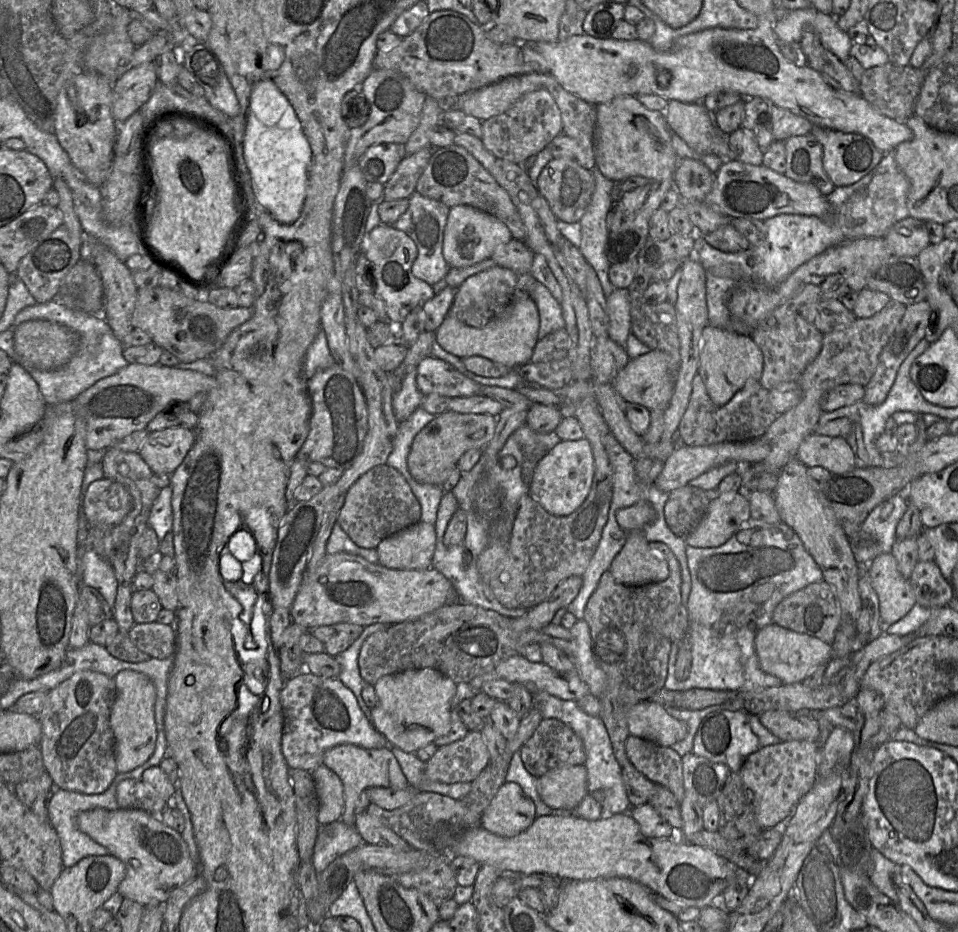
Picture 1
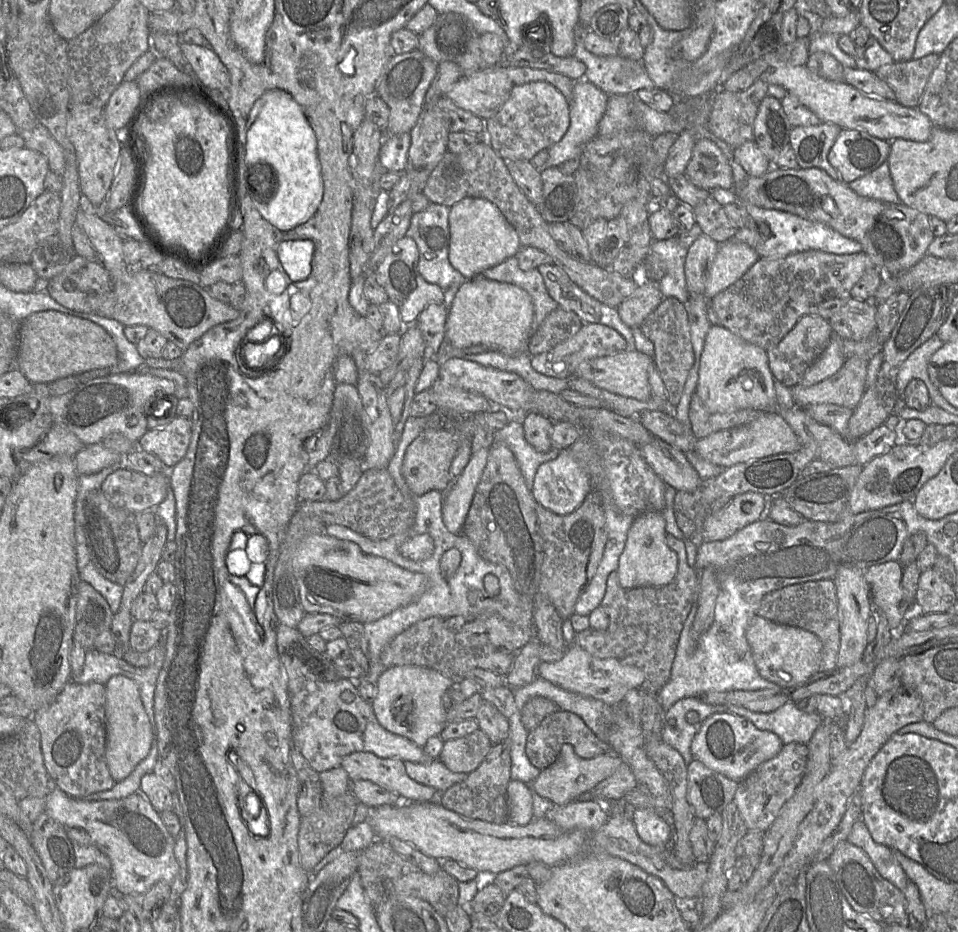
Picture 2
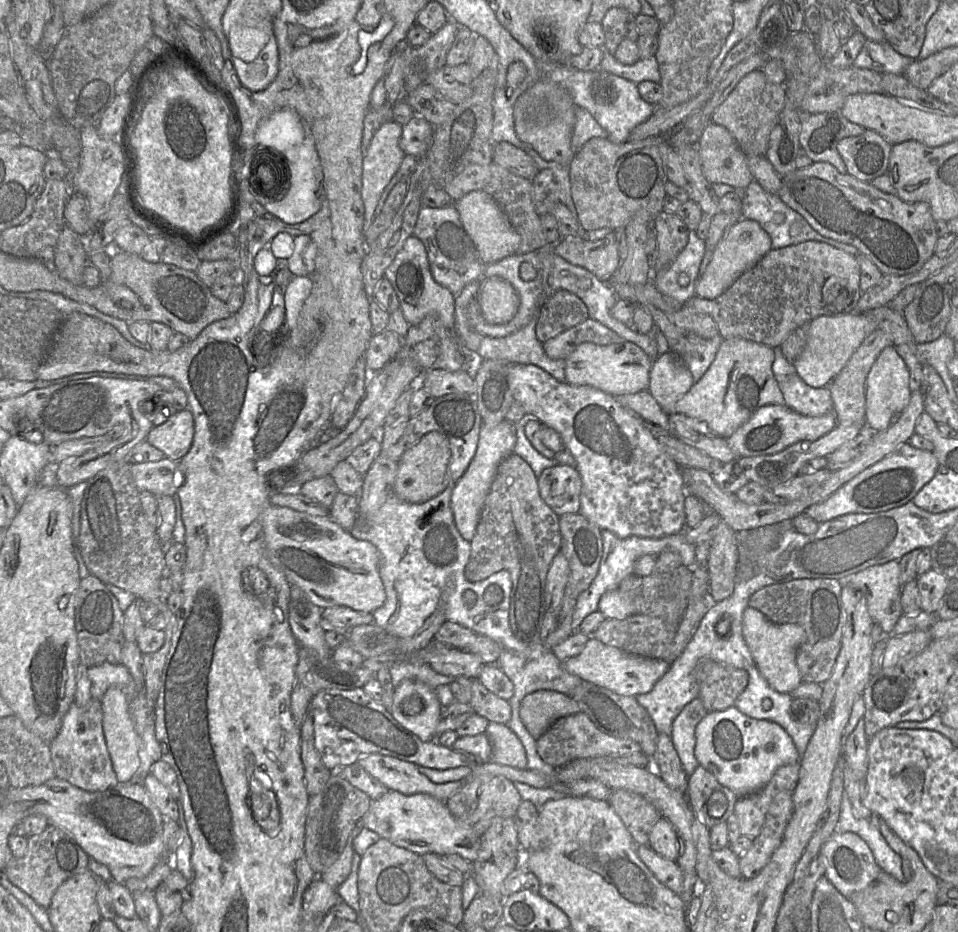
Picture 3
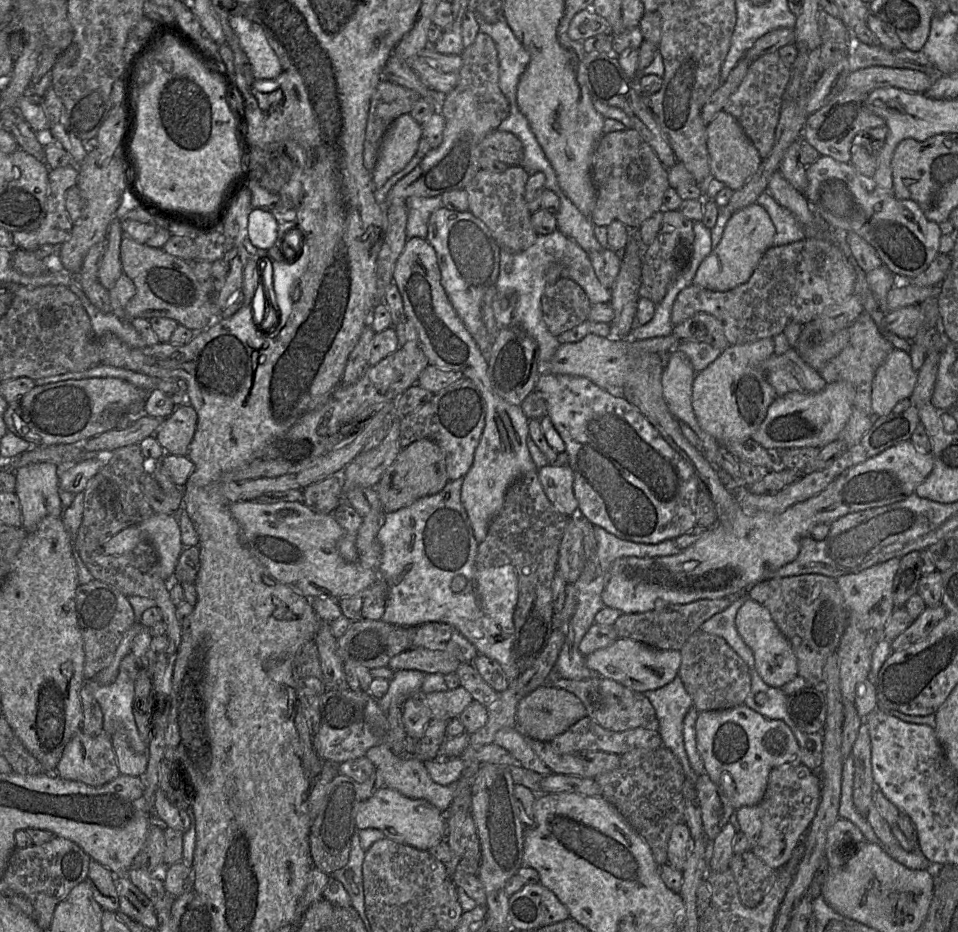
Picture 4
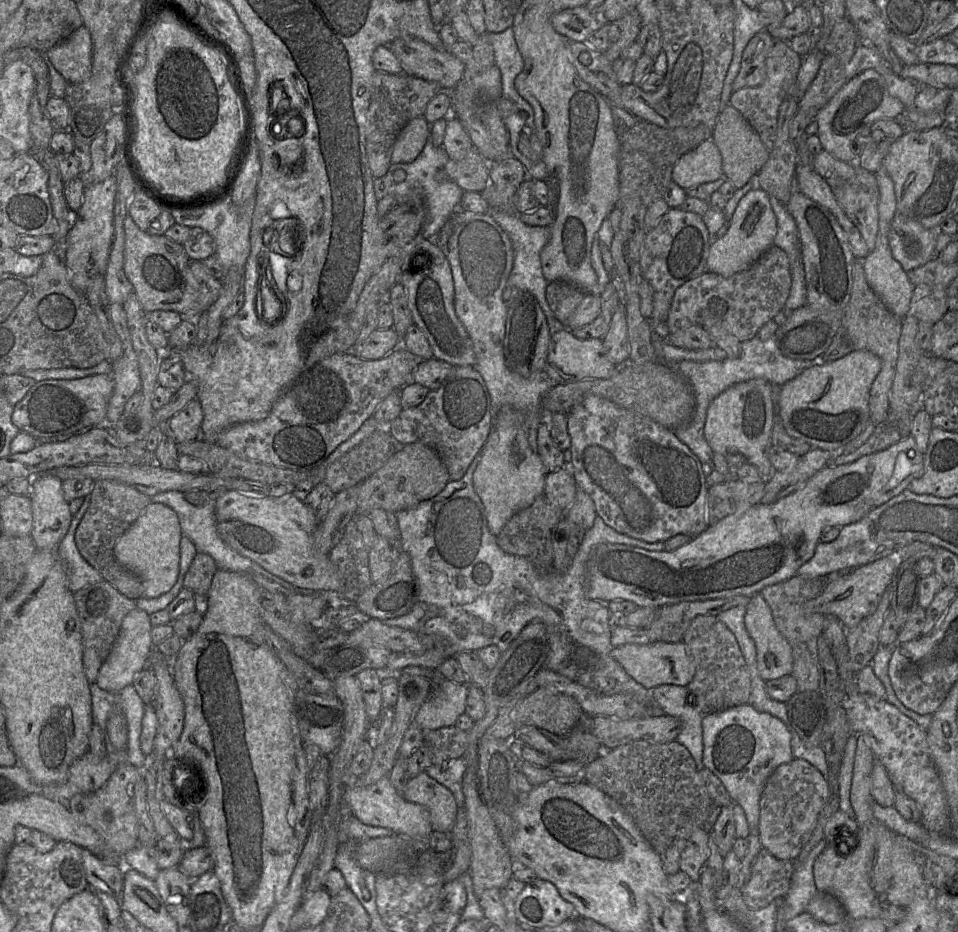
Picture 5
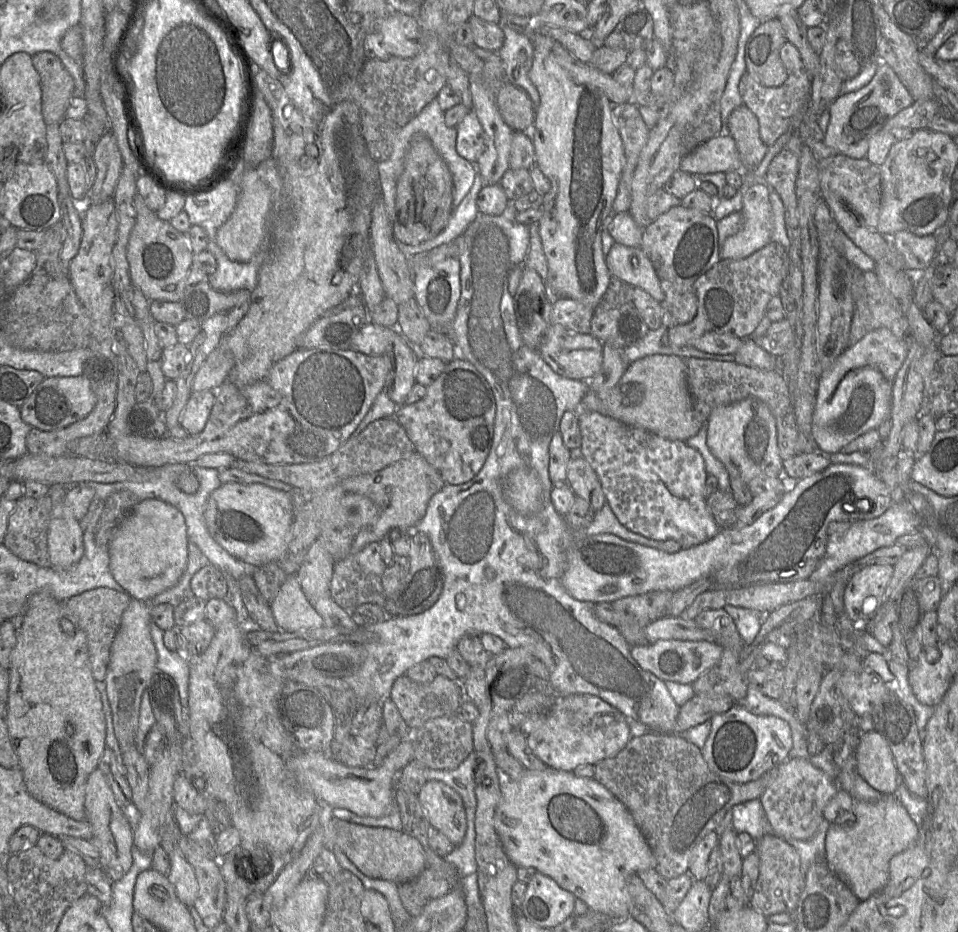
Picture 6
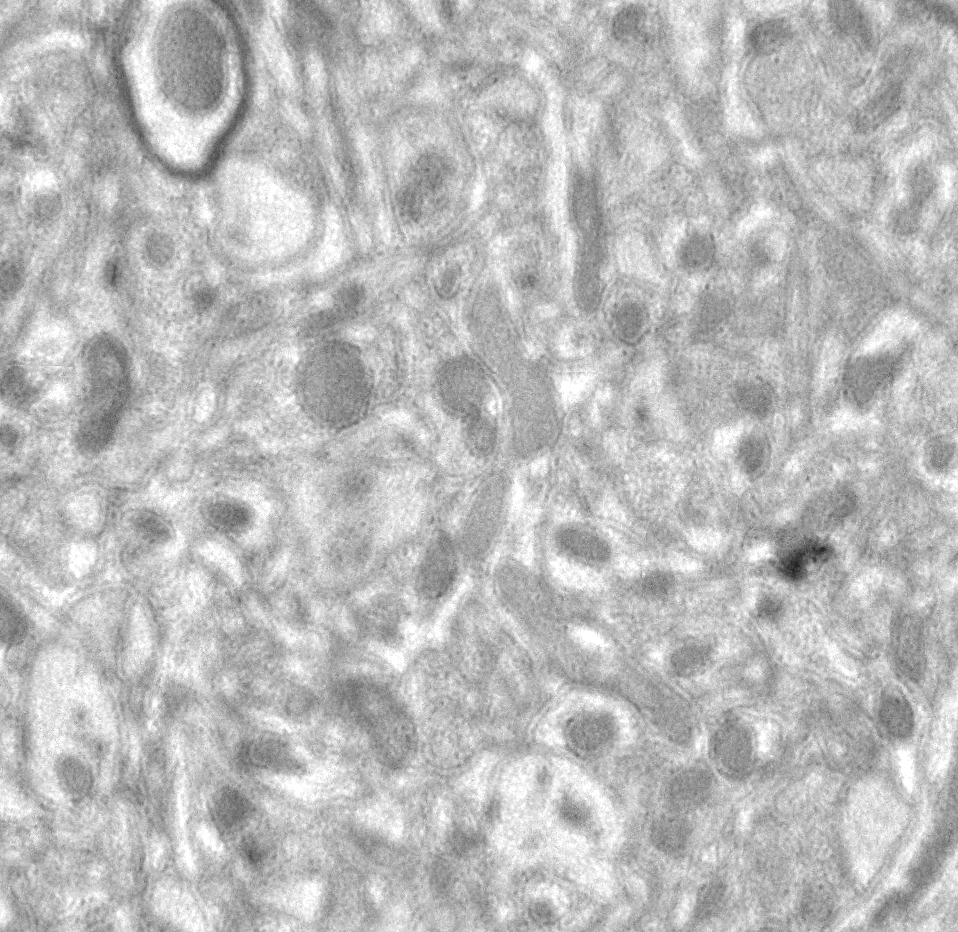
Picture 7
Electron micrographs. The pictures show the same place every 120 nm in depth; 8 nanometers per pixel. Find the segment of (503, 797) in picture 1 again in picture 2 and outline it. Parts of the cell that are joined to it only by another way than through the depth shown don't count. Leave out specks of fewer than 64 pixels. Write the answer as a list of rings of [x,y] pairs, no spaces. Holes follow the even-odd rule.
[[[510,781],[507,787],[508,823],[523,826],[535,818],[533,799],[528,787],[520,781]]]

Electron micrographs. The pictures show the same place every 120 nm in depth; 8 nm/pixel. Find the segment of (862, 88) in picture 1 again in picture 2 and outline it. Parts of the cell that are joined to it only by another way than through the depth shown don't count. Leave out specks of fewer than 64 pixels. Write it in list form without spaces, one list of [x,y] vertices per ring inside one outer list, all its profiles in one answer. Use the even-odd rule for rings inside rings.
[[[932,53],[920,59],[881,66],[874,73],[891,87],[897,103],[917,107],[939,60],[940,54]]]

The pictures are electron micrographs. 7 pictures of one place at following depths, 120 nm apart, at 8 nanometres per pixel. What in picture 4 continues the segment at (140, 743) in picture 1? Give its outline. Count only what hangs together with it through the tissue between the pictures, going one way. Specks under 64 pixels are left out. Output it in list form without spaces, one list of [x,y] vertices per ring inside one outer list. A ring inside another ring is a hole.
[[[118,730],[110,736],[111,744],[116,755],[119,773],[141,777],[146,771],[146,753],[137,753],[129,745],[124,732]]]

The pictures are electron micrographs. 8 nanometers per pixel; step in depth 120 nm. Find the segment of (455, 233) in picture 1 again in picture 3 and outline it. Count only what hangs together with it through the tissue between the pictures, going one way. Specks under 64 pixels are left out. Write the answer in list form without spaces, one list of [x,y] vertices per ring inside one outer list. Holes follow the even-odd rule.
[[[472,191],[454,201],[453,205],[460,215],[464,229],[475,244],[480,260],[486,266],[516,253],[520,245],[520,235],[489,194],[483,191]]]

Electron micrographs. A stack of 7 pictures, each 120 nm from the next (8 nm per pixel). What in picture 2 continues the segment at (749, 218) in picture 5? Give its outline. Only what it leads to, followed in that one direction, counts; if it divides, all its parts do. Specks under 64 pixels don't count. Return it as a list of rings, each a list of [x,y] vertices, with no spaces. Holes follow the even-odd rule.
[[[731,239],[720,244],[705,284],[705,298],[714,298],[742,277],[759,259],[758,253],[746,243]]]

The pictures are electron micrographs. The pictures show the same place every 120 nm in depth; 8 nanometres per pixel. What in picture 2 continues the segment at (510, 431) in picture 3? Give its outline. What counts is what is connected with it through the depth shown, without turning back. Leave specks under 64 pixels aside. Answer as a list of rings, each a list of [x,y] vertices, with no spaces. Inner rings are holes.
[[[482,448],[472,453],[459,478],[446,492],[443,492],[443,521],[446,528],[453,534],[463,533],[463,527],[476,487],[486,466],[488,454],[489,448]]]

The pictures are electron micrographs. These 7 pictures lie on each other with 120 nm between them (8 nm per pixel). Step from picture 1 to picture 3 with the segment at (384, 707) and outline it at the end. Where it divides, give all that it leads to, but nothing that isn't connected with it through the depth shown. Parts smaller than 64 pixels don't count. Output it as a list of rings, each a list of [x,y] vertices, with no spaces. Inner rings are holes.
[[[404,680],[394,688],[393,703],[390,714],[405,729],[415,734],[424,742],[436,741],[436,726],[442,707],[436,697],[435,690],[417,680]]]

